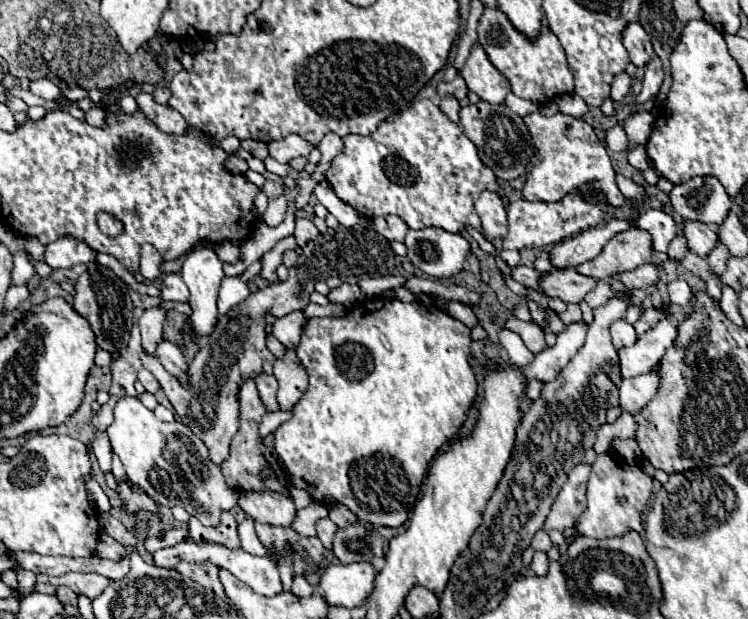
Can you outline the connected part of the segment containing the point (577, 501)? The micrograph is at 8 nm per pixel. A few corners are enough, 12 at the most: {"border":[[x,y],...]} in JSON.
{"border":[[590,466],[570,470],[544,522],[546,530],[574,526],[586,510]]}

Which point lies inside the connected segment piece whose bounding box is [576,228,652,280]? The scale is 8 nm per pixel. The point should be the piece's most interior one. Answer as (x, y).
(628, 250)

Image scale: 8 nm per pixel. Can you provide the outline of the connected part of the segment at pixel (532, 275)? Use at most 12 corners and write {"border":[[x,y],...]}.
{"border":[[528,266],[512,268],[510,276],[528,288],[540,290],[538,274]]}

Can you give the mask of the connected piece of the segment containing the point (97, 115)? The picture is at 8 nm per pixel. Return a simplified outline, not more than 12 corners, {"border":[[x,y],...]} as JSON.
{"border":[[90,108],[86,122],[90,126],[104,126],[106,112],[102,108]]}

